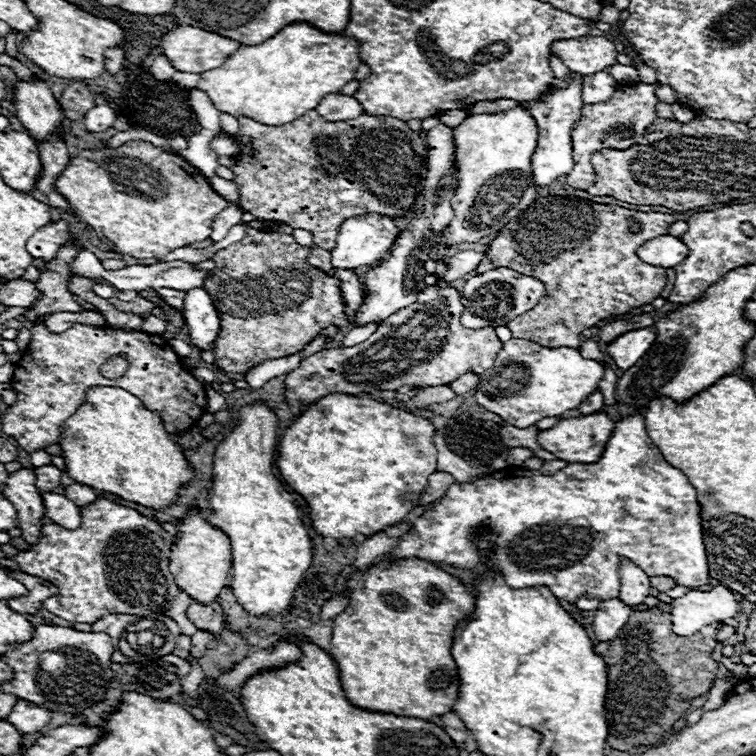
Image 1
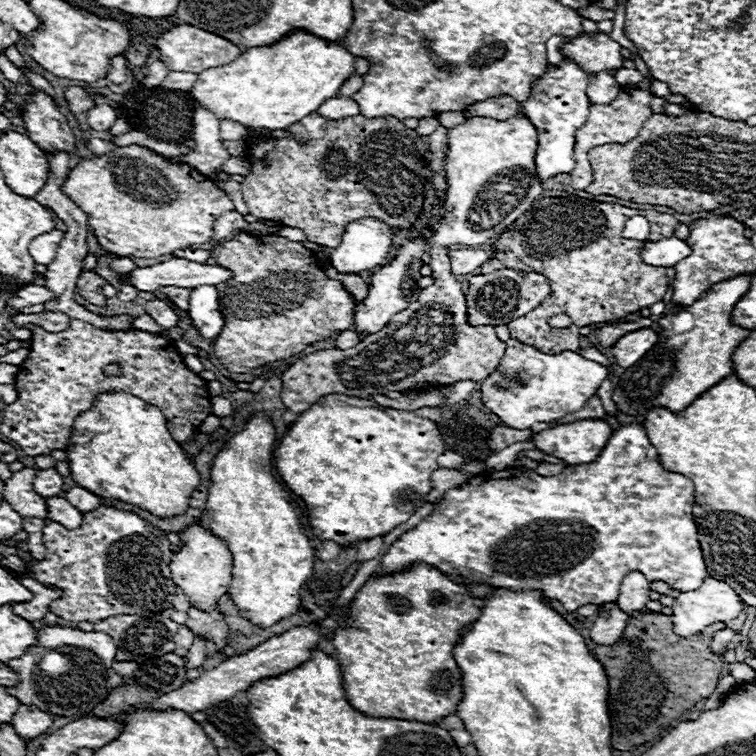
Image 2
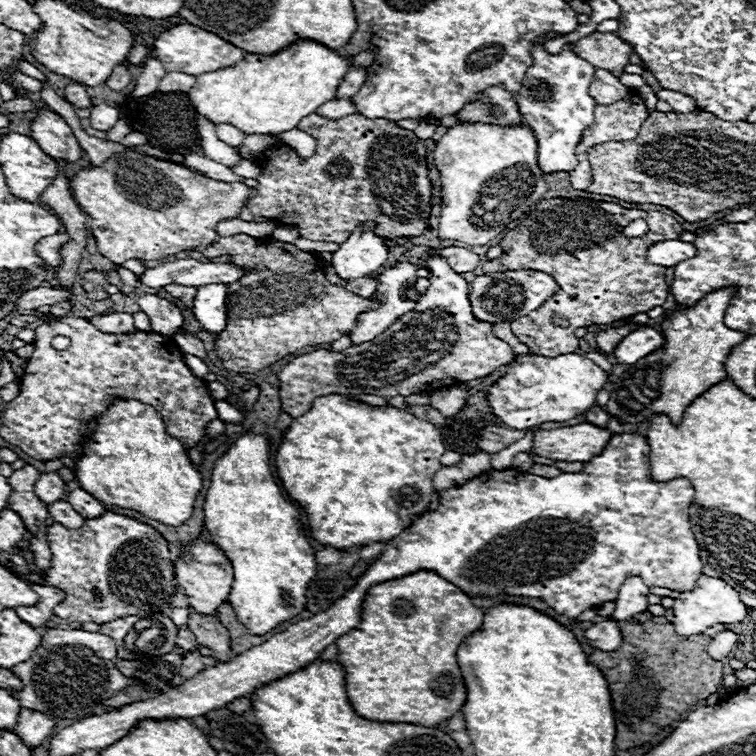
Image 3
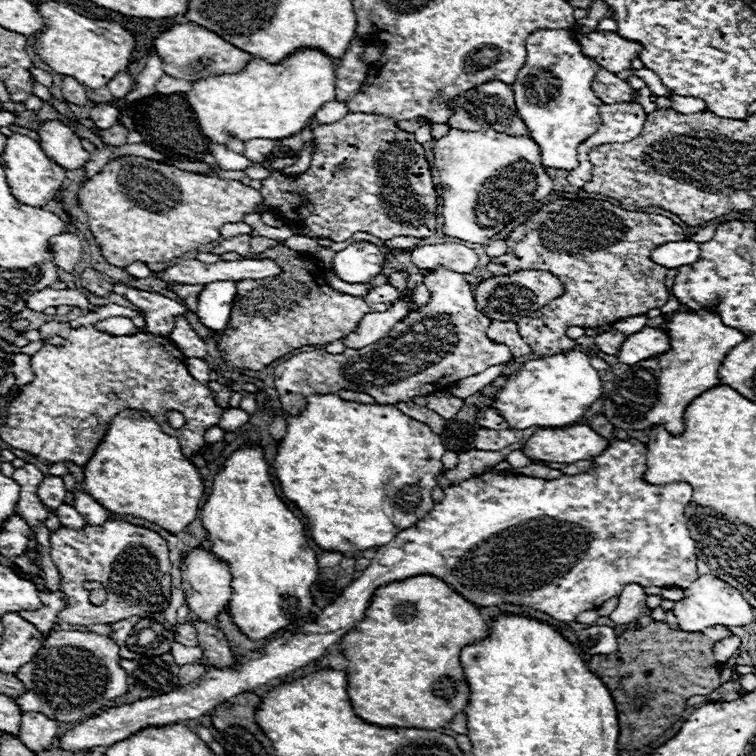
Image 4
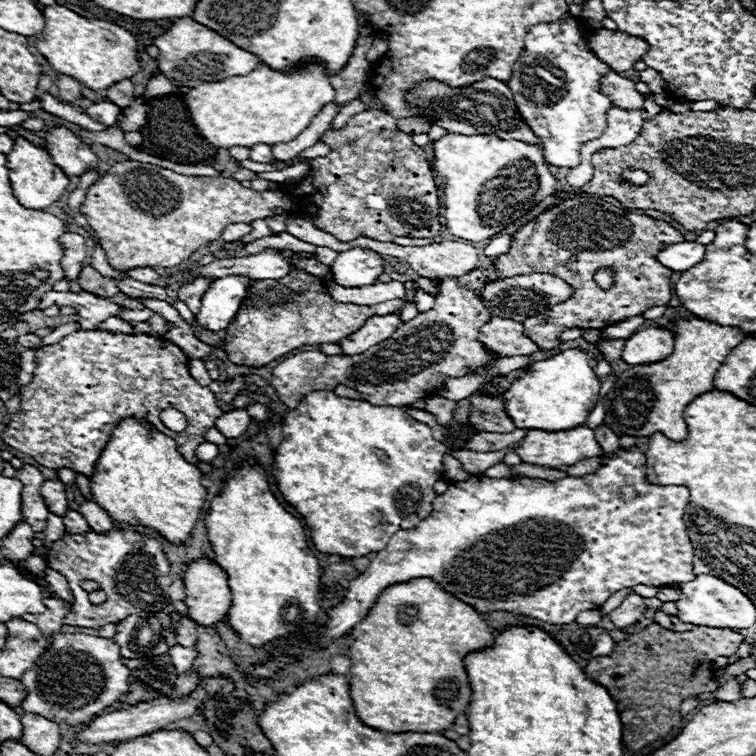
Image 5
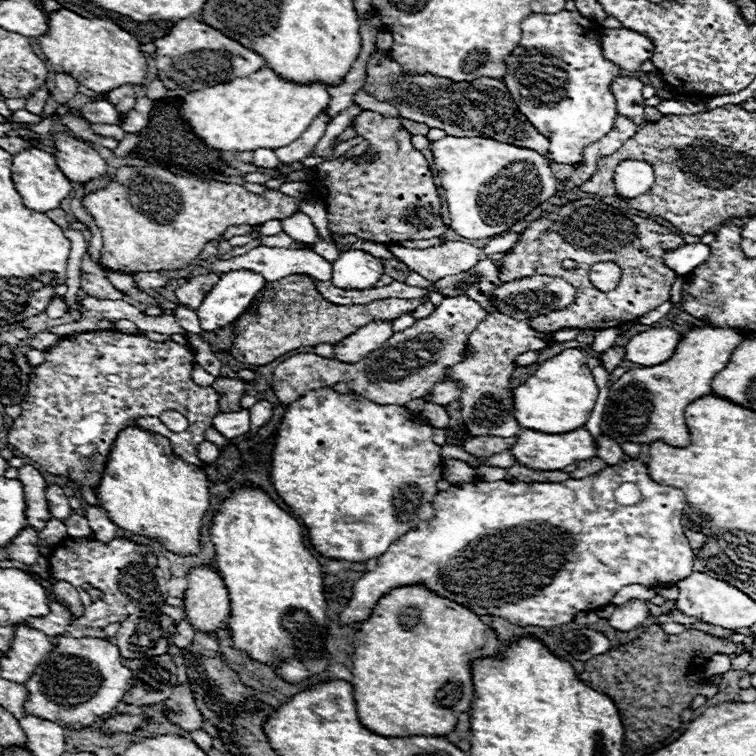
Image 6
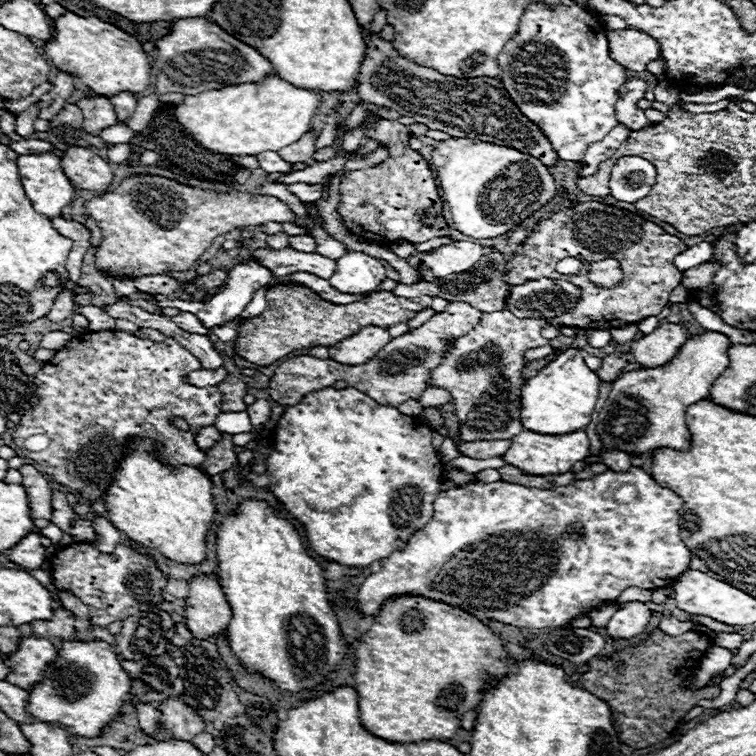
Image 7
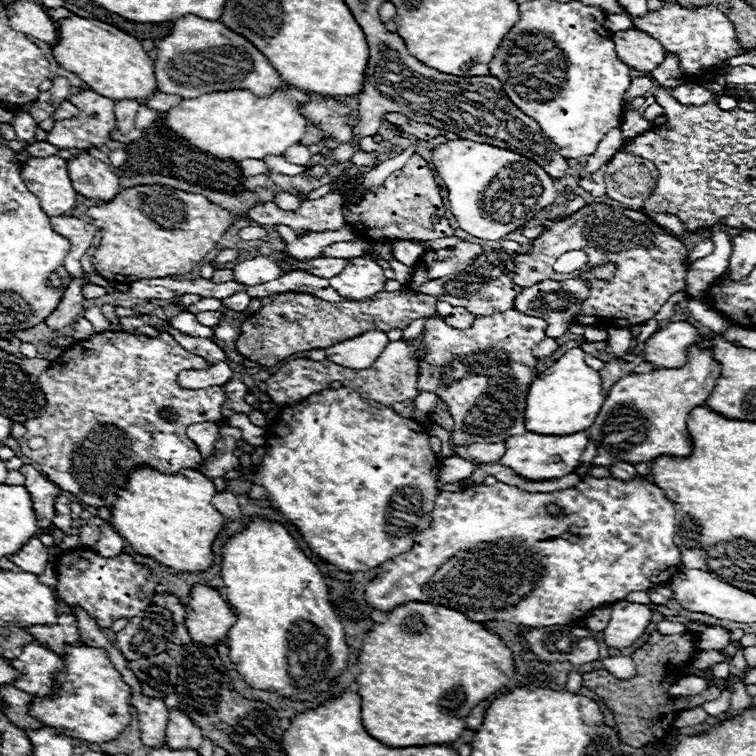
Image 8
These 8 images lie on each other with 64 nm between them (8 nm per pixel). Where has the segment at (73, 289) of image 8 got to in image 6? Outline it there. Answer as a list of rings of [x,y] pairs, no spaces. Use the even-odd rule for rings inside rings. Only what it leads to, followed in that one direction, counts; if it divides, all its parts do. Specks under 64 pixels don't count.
[[[56,298],[56,300],[52,300],[50,306],[46,308],[46,314],[48,314],[50,318],[62,318],[62,316],[66,314],[66,310],[68,310],[66,302],[62,302],[60,298]]]

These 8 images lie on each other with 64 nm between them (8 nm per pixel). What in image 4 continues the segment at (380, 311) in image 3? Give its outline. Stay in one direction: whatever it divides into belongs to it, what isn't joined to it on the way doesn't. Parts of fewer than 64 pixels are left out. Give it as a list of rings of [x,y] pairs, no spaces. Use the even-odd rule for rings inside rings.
[[[396,270],[394,274],[390,274],[388,276],[388,284],[392,284],[398,292],[402,292],[404,294],[404,288],[406,288],[406,282],[408,282],[408,272],[406,270]],[[404,296],[396,298],[386,312],[364,314],[358,328],[344,338],[344,344],[348,348],[364,348],[364,346],[384,338],[384,334],[388,334],[388,330],[396,322],[400,322],[400,318],[404,318],[406,314],[408,314],[408,300]]]

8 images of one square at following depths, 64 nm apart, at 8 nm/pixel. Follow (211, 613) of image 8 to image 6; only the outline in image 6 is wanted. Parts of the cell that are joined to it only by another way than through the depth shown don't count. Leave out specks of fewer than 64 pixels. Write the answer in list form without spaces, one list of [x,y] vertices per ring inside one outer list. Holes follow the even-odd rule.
[[[192,568],[188,578],[188,590],[184,596],[184,610],[190,624],[200,630],[212,630],[226,626],[230,614],[230,598],[220,572],[214,568]]]

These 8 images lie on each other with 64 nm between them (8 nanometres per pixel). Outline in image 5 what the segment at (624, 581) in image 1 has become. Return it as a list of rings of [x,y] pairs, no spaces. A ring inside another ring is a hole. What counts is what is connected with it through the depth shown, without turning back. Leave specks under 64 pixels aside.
[[[630,592],[630,594],[622,600],[622,604],[620,604],[616,610],[612,610],[608,616],[610,616],[610,620],[612,620],[618,628],[628,628],[628,626],[636,624],[638,618],[644,616],[644,612],[646,612],[644,598],[638,596],[636,592]]]

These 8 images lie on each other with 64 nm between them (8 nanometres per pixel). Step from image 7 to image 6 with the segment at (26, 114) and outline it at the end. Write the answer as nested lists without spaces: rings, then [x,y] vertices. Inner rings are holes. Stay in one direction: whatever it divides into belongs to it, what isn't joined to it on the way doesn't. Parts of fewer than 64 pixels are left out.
[[[43,84],[39,90],[41,92],[36,92],[36,94],[26,102],[26,106],[24,106],[24,108],[26,108],[28,112],[32,112],[32,114],[40,114],[40,112],[44,110],[44,100],[46,100],[46,96],[49,93],[46,84]]]

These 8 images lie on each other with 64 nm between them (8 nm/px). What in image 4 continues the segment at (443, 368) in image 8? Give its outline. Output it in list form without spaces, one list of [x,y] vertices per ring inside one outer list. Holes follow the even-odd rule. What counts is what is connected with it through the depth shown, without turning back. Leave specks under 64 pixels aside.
[[[492,322],[488,326],[488,332],[486,334],[494,342],[504,342],[512,350],[512,356],[514,358],[532,354],[532,348],[520,338],[518,328],[516,328],[516,322]],[[486,408],[486,410],[480,410],[478,412],[478,424],[482,428],[490,428],[490,430],[504,430],[504,428],[510,428],[504,418],[500,418],[500,414],[496,414],[496,410],[492,408]]]

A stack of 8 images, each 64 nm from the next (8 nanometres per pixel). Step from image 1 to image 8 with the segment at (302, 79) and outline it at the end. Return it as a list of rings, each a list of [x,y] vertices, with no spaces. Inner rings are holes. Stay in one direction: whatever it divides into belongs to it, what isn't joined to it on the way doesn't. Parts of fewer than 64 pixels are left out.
[[[296,86],[276,90],[270,96],[256,96],[250,90],[210,92],[198,98],[184,98],[178,106],[168,110],[164,124],[200,152],[220,160],[262,160],[266,154],[282,156],[288,146],[302,140],[308,120],[298,112],[300,102],[308,102],[308,94]]]

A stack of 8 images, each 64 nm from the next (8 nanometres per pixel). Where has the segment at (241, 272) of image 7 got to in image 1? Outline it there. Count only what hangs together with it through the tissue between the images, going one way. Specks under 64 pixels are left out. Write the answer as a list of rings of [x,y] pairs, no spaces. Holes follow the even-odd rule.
[[[192,288],[186,292],[182,316],[190,334],[190,342],[196,350],[210,350],[214,344],[218,330],[220,330],[220,318],[216,314],[216,308],[202,288]]]

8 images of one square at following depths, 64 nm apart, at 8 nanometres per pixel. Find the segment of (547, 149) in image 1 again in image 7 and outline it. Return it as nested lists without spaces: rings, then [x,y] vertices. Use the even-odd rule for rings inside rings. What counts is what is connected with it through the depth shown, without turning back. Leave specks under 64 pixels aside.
[[[530,4],[522,16],[518,34],[506,44],[506,50],[498,54],[498,64],[502,68],[500,80],[510,98],[528,120],[536,122],[560,160],[580,162],[584,150],[592,142],[604,138],[618,124],[614,106],[618,102],[618,88],[626,80],[626,68],[608,56],[606,28],[602,26],[600,16],[582,10],[578,4],[556,6],[554,10],[546,10],[540,4]]]

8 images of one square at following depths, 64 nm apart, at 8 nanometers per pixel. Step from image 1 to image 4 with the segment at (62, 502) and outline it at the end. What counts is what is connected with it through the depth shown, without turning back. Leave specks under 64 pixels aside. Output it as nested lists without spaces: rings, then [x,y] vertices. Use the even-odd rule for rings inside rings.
[[[62,504],[58,510],[54,510],[54,514],[58,516],[60,524],[66,526],[66,528],[70,528],[70,530],[80,530],[80,528],[86,526],[86,520],[82,518],[82,514],[76,512],[76,510],[74,510],[72,506],[68,506],[68,504]]]

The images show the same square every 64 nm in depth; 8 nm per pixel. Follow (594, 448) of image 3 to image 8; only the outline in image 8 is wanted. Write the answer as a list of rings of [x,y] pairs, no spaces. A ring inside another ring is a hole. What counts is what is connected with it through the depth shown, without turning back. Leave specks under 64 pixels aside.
[[[526,432],[520,436],[512,436],[506,440],[506,454],[500,458],[498,464],[512,468],[518,476],[530,480],[546,480],[546,478],[560,478],[574,472],[580,464],[580,456],[588,444],[586,432],[568,434],[568,436],[544,436]]]

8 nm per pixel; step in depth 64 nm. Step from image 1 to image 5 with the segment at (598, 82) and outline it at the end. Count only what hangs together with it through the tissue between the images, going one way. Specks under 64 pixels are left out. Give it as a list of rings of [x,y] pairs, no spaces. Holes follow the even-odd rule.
[[[612,72],[600,78],[600,92],[612,100],[614,106],[624,106],[624,108],[642,108],[644,98],[636,90],[634,82]]]

